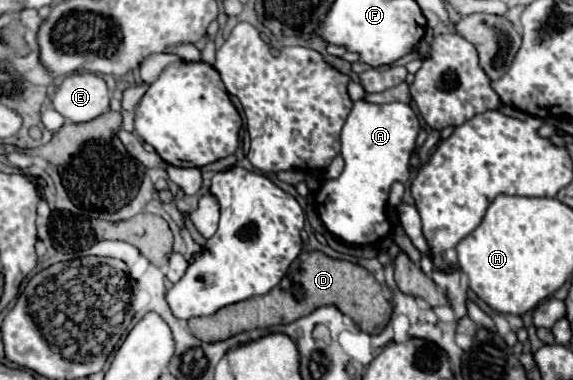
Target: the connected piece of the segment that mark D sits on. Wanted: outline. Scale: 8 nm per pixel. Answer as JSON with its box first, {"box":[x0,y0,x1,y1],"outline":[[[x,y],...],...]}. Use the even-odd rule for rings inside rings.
{"box":[189,252,393,342],"outline":[[[303,252],[289,266],[283,282],[279,282],[279,288],[271,290],[271,294],[247,298],[207,318],[191,318],[189,328],[193,336],[197,336],[201,342],[221,342],[239,332],[247,332],[255,328],[269,328],[275,324],[291,324],[311,314],[319,306],[333,306],[333,304],[343,314],[351,316],[353,322],[367,334],[383,332],[393,312],[393,306],[389,300],[389,288],[379,284],[371,272],[367,272],[365,268],[357,264],[345,262],[345,260],[333,260],[321,252]]]}

